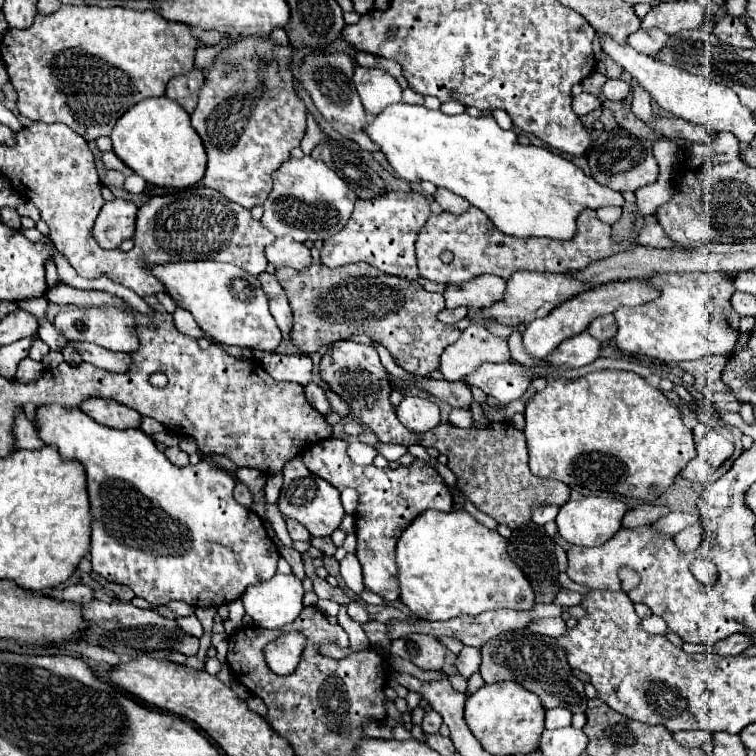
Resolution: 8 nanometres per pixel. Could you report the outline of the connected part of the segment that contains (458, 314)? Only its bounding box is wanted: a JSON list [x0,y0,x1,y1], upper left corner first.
[439,307,469,323]

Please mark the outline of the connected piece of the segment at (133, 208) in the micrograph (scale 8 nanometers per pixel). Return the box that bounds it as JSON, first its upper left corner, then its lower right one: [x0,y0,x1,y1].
[93,197,137,249]

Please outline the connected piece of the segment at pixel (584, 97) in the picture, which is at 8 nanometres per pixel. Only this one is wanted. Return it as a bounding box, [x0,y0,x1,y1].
[573,93,601,117]

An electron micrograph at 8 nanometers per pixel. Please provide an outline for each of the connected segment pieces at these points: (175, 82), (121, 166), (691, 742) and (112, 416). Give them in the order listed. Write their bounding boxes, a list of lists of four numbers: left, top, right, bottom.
[[165,68,204,113],[101,151,133,175],[673,731,712,747],[81,399,141,429]]

